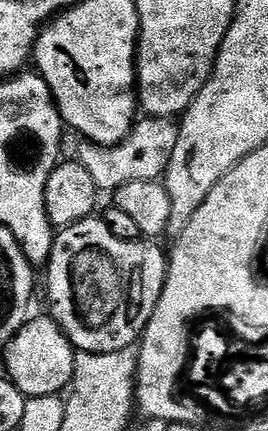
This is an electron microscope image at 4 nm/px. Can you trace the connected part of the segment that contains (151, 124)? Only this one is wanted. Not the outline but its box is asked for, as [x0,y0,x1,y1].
[74,118,180,193]

